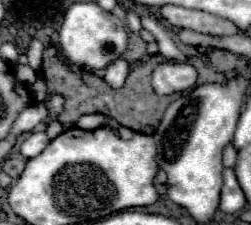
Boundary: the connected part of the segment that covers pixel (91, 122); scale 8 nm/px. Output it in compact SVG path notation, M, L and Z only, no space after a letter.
M82 114L78 118L76 126L82 128L82 130L96 130L96 128L102 128L102 126L108 126L108 128L114 128L114 130L120 128L120 124L114 118L108 118L104 114Z

